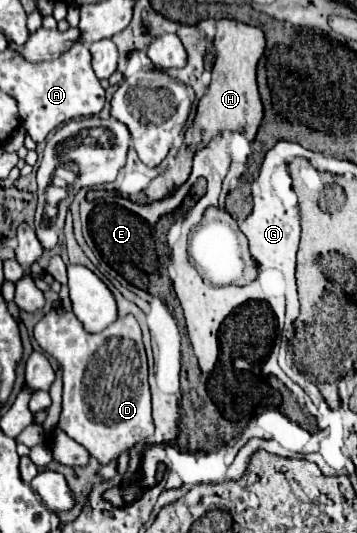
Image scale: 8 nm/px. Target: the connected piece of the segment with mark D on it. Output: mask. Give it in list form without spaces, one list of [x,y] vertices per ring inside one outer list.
[[[56,300],[52,310],[34,326],[40,348],[62,366],[64,396],[58,428],[80,442],[100,464],[110,464],[136,444],[136,434],[150,436],[154,432],[140,326],[134,316],[124,316],[104,332],[88,334],[78,318],[72,312],[60,312],[60,306]]]

